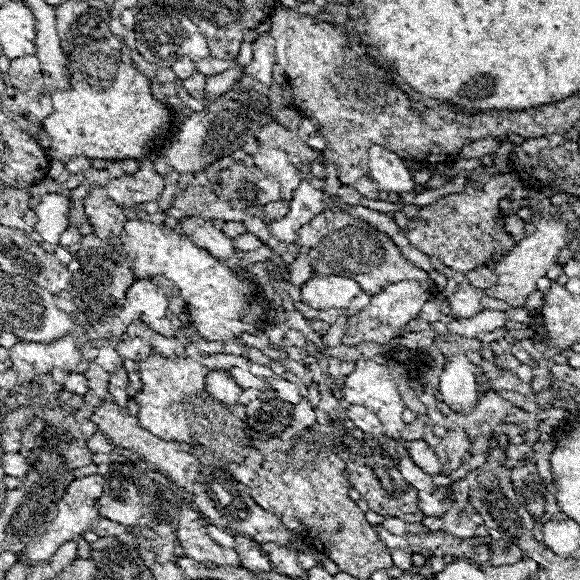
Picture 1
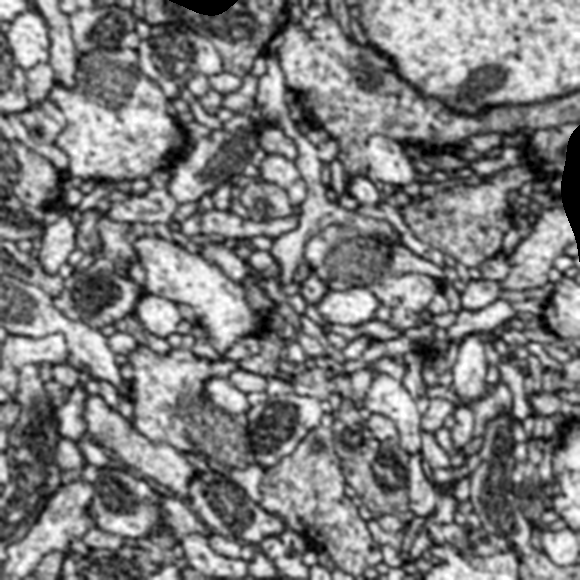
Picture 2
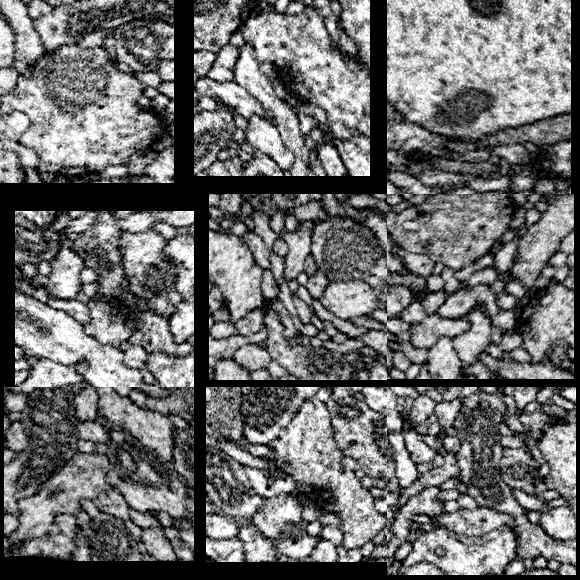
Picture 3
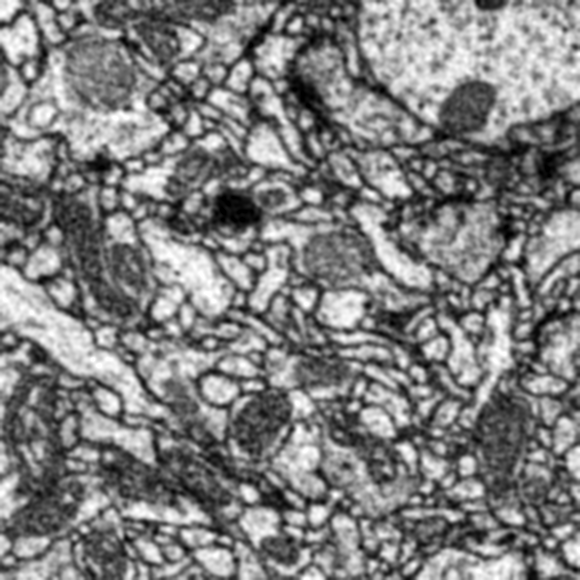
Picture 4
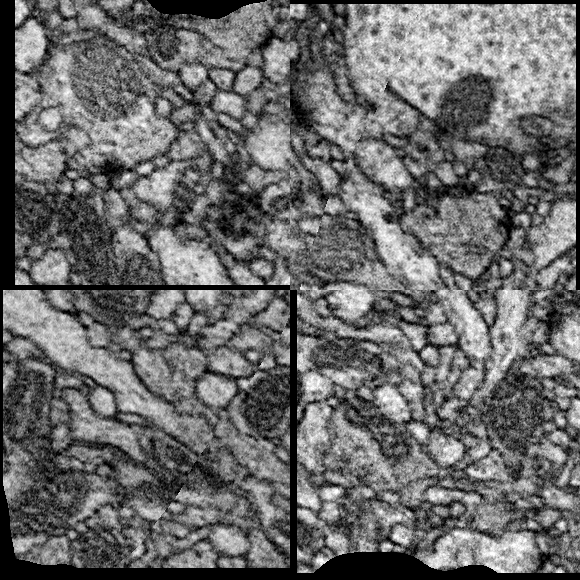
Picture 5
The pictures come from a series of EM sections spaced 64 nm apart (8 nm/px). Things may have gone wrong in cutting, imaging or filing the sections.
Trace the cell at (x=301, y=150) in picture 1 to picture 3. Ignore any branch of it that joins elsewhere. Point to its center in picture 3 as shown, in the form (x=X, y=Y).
(x=232, y=93)

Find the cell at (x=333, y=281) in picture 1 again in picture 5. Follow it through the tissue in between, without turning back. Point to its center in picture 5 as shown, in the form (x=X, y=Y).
(x=355, y=294)

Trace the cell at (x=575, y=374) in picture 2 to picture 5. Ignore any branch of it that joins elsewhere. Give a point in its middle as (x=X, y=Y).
(x=546, y=367)

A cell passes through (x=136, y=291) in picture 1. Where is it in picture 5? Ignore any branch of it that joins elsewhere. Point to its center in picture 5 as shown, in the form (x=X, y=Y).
(x=170, y=296)

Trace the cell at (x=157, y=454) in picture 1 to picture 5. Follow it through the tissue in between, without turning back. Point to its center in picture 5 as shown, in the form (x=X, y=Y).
(x=85, y=426)

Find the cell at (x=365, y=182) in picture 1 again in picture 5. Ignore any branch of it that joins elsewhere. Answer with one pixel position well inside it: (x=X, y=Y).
(x=326, y=177)

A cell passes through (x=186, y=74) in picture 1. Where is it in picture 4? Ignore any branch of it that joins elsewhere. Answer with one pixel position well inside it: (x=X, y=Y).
(x=188, y=72)

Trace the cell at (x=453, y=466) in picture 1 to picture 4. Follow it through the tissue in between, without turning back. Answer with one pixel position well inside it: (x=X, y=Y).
(x=496, y=352)

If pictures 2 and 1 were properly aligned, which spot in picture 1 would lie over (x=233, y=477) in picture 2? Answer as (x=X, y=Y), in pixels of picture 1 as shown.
(x=228, y=468)

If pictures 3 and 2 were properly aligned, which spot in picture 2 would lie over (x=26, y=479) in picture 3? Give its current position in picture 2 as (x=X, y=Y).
(x=10, y=517)

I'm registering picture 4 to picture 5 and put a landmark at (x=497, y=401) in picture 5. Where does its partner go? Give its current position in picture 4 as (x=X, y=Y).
(x=484, y=419)

